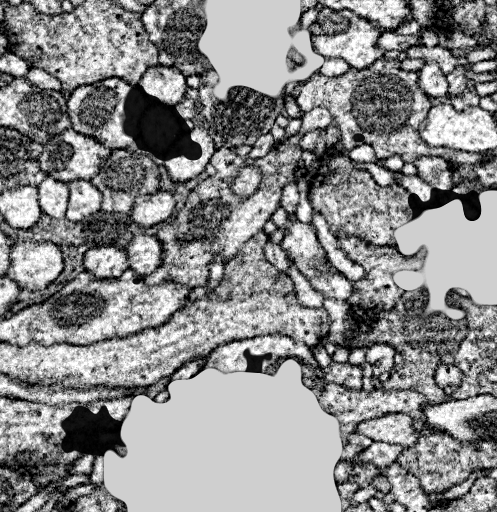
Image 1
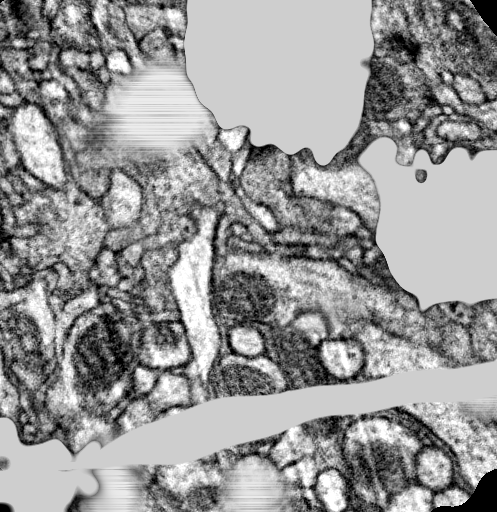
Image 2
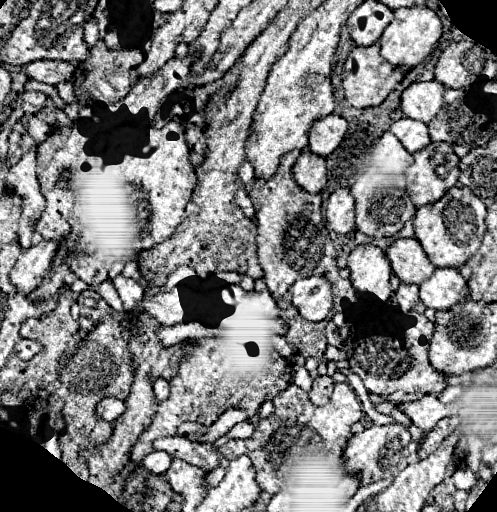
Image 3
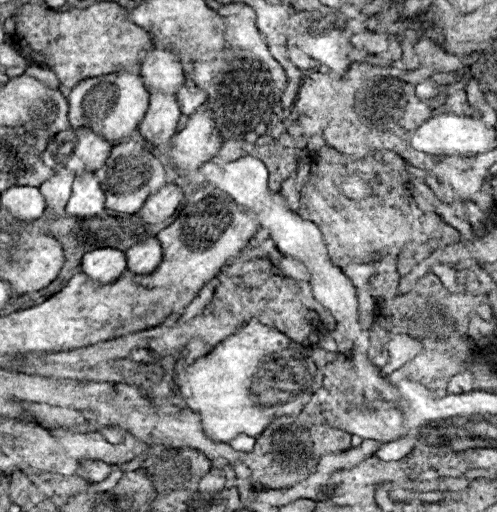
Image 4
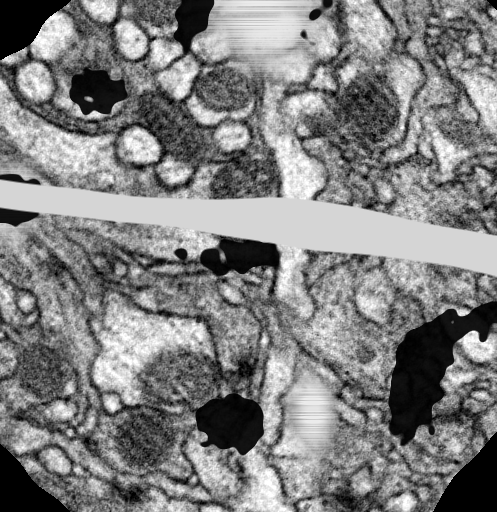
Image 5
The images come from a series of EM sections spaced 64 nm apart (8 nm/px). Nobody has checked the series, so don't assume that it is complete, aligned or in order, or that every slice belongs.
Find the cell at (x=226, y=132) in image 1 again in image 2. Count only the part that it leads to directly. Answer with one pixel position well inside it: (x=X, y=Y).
(x=97, y=359)

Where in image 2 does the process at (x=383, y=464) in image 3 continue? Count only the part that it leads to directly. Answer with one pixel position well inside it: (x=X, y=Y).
(x=30, y=325)

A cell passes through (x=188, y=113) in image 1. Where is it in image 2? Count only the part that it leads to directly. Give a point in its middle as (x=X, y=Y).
(x=144, y=379)

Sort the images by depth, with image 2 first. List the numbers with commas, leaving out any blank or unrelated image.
2, 5, 4, 3, 1

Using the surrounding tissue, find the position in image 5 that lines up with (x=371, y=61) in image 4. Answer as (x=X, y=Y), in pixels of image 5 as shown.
(x=474, y=193)

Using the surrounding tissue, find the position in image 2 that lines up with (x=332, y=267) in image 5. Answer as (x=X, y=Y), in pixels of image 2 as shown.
(x=157, y=233)

